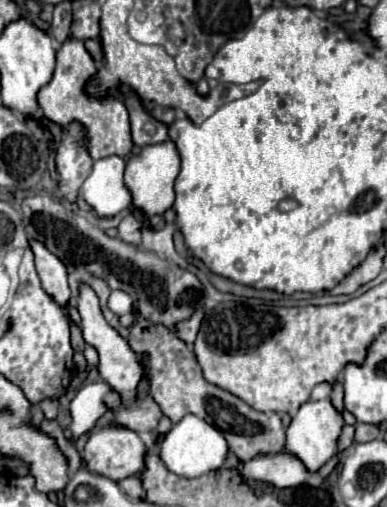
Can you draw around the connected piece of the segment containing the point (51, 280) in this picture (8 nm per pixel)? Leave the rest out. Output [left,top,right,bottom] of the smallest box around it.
[30,240,72,308]

